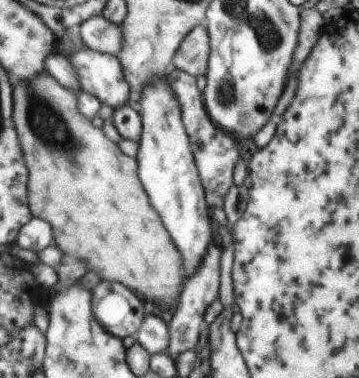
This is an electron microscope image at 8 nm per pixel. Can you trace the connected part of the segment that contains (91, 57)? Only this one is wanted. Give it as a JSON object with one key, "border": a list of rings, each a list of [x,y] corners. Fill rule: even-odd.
{"border":[[[79,44],[77,46],[79,51],[72,51],[67,56],[67,59],[72,63],[72,67],[74,67],[76,75],[78,75],[82,92],[94,95],[96,99],[100,100],[100,103],[112,107],[112,109],[118,109],[125,104],[130,104],[131,88],[129,87],[129,81],[125,79],[124,69],[121,67],[121,61],[118,57],[94,51],[93,48],[85,49]]]}

